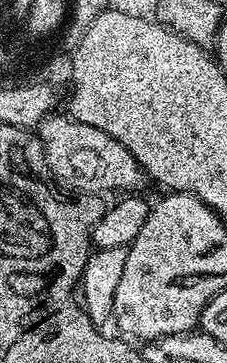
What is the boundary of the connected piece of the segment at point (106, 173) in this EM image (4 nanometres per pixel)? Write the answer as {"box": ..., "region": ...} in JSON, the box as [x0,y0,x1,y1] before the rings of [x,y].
{"box":[38,114,147,194],"region":[[[50,114],[44,117],[38,126],[38,140],[41,141],[41,148],[45,151],[45,163],[50,173],[54,172],[63,183],[70,184],[70,186],[77,191],[74,193],[77,194],[106,194],[105,192],[117,192],[113,194],[137,194],[142,191],[141,187],[143,187],[144,184],[147,184],[147,177],[145,171],[139,166],[139,162],[135,162],[131,150],[127,150],[127,146],[115,142],[115,138],[111,138],[111,134],[103,134],[103,130],[95,130],[95,126],[87,126],[83,122],[74,120],[65,114],[62,114],[62,116],[57,115],[58,114]]]}

